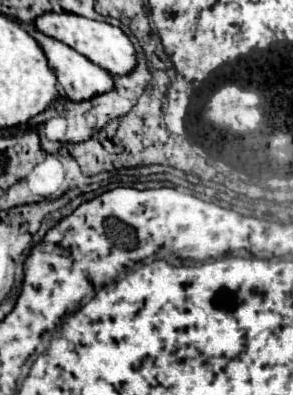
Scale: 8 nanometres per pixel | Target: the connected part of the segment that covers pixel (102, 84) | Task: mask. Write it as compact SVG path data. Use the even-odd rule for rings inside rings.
M31 25L21 27L27 29L45 49L49 65L57 73L59 85L67 99L87 101L113 89L113 77L105 69L93 65L87 57L79 55L67 45L61 45L59 41L53 41L51 37L45 37L39 31L31 31Z

